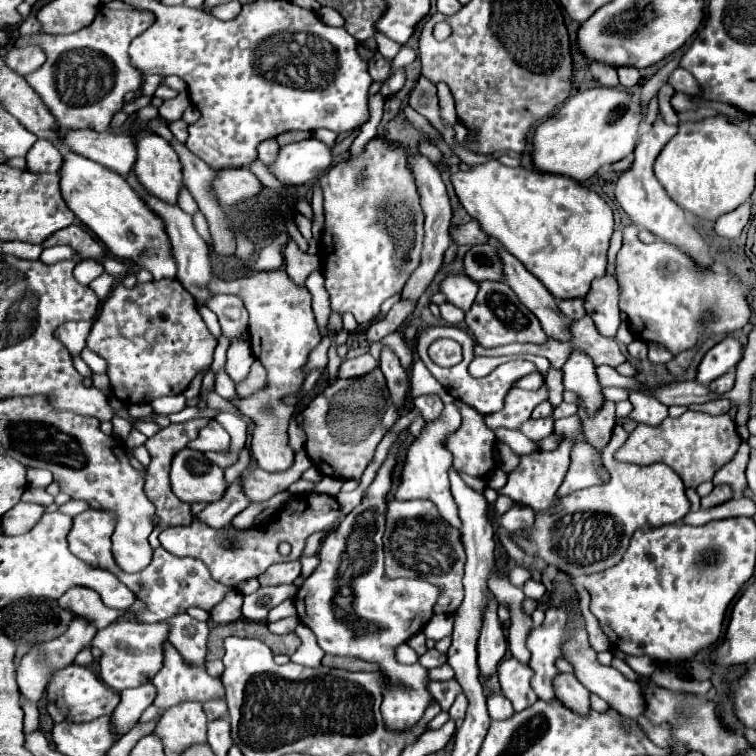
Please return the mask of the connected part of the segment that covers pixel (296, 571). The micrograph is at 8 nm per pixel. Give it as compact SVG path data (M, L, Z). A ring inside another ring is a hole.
M290 561L290 563L278 563L272 565L266 573L258 577L260 585L284 585L284 583L294 583L300 577L300 561Z

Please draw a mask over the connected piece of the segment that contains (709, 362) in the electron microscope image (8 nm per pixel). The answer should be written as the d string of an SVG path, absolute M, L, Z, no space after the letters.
M726 337L718 345L714 345L702 359L698 367L696 381L702 385L712 383L720 375L728 373L730 369L736 367L736 363L742 359L742 343L736 337Z

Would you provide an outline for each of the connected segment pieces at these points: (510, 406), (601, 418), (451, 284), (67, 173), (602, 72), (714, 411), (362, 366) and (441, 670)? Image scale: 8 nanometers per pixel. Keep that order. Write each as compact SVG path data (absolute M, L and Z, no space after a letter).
M546 383L536 389L536 391L524 391L524 389L510 389L510 393L506 395L504 401L504 409L500 409L498 413L486 415L484 421L486 425L494 431L498 427L508 427L508 429L518 429L518 425L522 425L522 421L530 419L532 409L540 403L540 401L548 401L548 387Z
M564 391L563 400L565 402L578 405L578 417L582 423L582 437L586 443L590 443L596 449L604 449L612 437L612 429L614 429L614 403L612 401L604 401L602 407L598 409L598 413L588 415L582 407L580 397L576 397L574 393Z
M454 273L454 275L448 275L442 283L440 283L440 291L446 295L446 299L450 303L454 303L456 307L460 307L462 311L466 311L474 299L476 299L476 293L478 293L478 283L472 281L470 277L466 275L460 275L460 273Z
M76 153L64 155L60 177L62 195L68 207L90 231L98 235L98 239L102 239L116 259L132 261L136 267L148 269L154 279L176 277L176 261L172 257L172 245L164 229L164 221L152 213L124 177L118 177L118 173Z
M594 61L594 63L590 65L590 71L592 71L594 79L596 79L600 85L604 85L604 87L620 87L614 65L606 65L606 63Z
M716 399L716 401L710 401L710 403L702 403L702 405L690 405L688 409L704 411L704 413L710 413L710 415L722 415L722 413L728 413L730 401L726 401L726 399Z
M360 355L350 361L342 361L338 369L338 377L360 377L370 373L374 367L378 367L378 361L372 355Z
M448 663L429 670L429 677L432 681L447 681L453 679L454 676L454 670L450 667L450 665L448 665Z

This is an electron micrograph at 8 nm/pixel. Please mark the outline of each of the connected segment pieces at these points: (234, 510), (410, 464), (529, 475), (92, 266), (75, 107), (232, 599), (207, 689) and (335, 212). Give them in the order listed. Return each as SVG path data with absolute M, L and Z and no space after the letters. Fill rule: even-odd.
M240 481L232 483L230 489L226 491L226 497L222 497L222 501L214 501L210 505L206 505L198 515L196 519L202 521L204 525L212 527L212 529L222 529L226 525L232 523L232 519L244 511L246 507L250 505L250 501L246 499L242 487L240 487Z
M450 403L444 407L442 417L438 417L438 421L428 423L426 429L422 431L422 435L410 445L406 465L402 469L402 481L400 481L394 497L396 499L430 499L438 507L440 515L454 529L460 531L462 521L458 517L458 507L450 493L450 481L448 481L448 469L452 467L452 453L448 449L444 449L446 435L450 435L450 431L454 431L458 427L460 427L460 409L454 403Z
M562 439L558 449L554 449L554 451L536 451L536 453L530 453L530 455L522 455L520 465L510 473L508 483L498 493L512 497L516 503L526 505L534 511L544 509L546 505L552 505L556 491L558 491L558 487L562 485L562 481L566 477L572 447L574 447L572 439Z
M90 259L80 261L76 265L76 269L74 269L74 277L82 285L90 285L90 281L94 281L96 277L100 277L102 273L104 273L104 267L98 261L90 261Z
M102 9L92 25L68 35L22 35L16 45L36 43L46 53L46 63L30 73L26 81L42 97L46 107L54 113L62 129L92 129L110 131L110 121L118 109L124 107L124 95L138 91L142 73L130 65L128 47L134 37L144 33L154 23L154 13L148 11L110 11Z
M228 591L226 597L222 599L222 603L218 603L212 611L210 611L212 621L238 621L242 617L242 593L234 593Z
M166 643L164 645L164 667L162 671L154 677L154 687L156 687L156 699L154 699L154 705L158 709L168 709L170 705L178 705L178 701L210 701L210 699L224 699L224 685L220 679L214 679L206 673L206 669L190 669L182 657L178 657L178 651Z
M374 137L366 151L356 157L334 165L320 177L320 187L324 195L324 235L322 245L330 245L330 257L324 261L322 273L326 279L326 289L332 295L332 311L350 311L358 323L370 323L380 315L380 305L402 291L412 269L418 267L422 251L422 207L418 203L418 191L414 189L414 179L406 167L404 147L392 145L380 137ZM366 173L366 181L358 183L358 175Z

